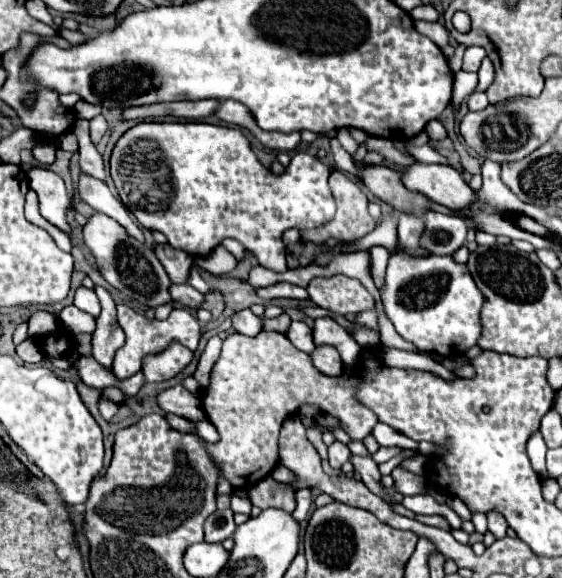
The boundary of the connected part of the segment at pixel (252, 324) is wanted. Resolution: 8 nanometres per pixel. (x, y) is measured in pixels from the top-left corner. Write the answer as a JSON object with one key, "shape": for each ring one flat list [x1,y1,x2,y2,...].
{"shape":[[244,309,244,311,238,311,232,315,232,327,242,335,252,337,262,331,262,319,256,317,250,309]]}

